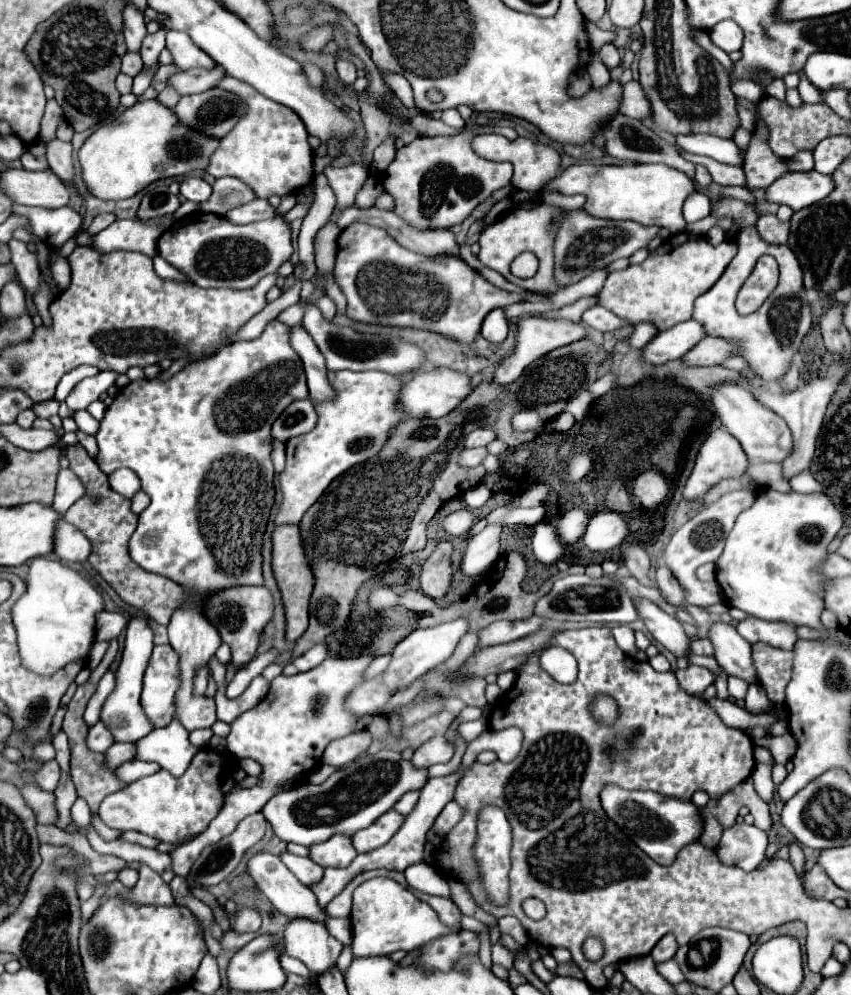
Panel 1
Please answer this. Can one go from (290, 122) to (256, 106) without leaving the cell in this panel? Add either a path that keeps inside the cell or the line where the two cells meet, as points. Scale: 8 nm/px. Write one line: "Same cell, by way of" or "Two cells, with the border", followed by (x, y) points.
Same cell, by way of (275, 108)

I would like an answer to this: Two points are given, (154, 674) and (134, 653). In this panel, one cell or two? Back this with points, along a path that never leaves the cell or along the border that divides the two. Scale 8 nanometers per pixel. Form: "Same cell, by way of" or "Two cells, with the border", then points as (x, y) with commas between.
Two cells, with the border (154, 645), (152, 656), (143, 675), (140, 691), (140, 707), (142, 707), (144, 715), (147, 715), (154, 728)

